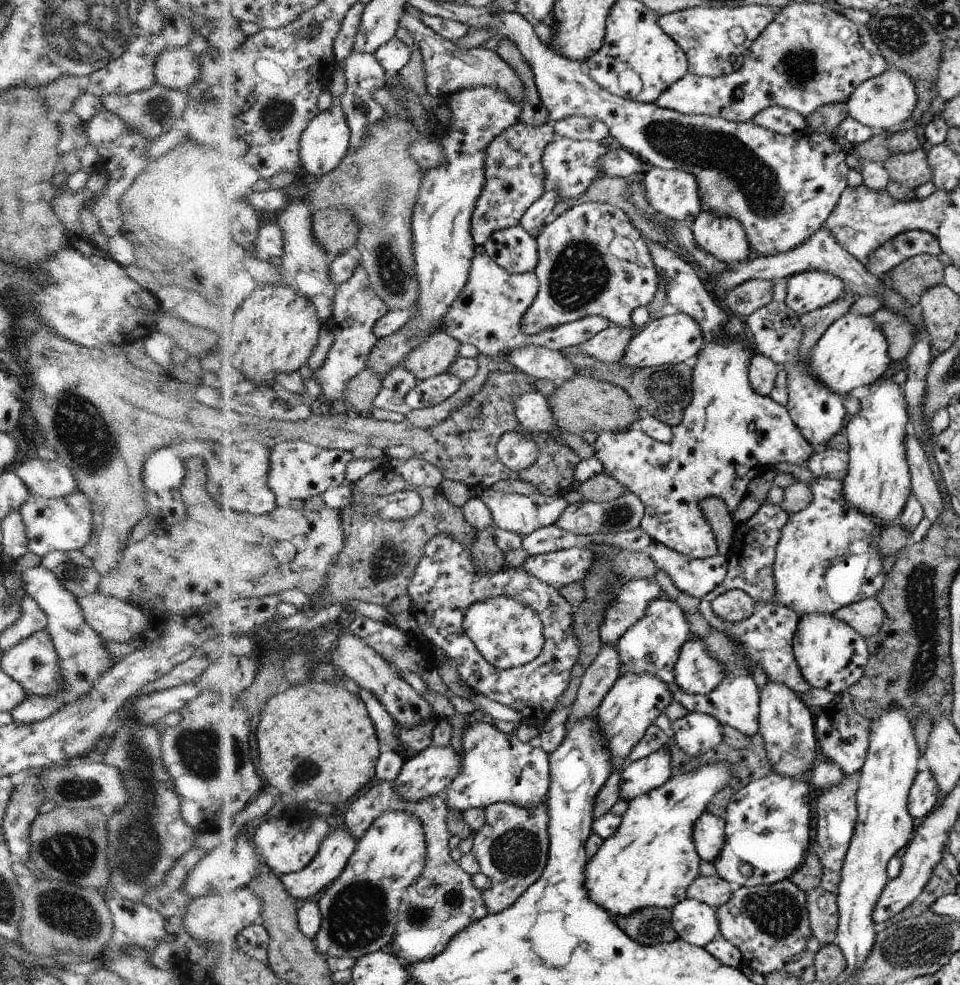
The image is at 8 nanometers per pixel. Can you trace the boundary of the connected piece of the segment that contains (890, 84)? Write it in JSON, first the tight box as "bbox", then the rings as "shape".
{"bbox":[847,67,918,133],"shape":[[[890,67],[880,76],[870,78],[854,90],[847,102],[848,114],[856,122],[869,126],[875,133],[898,129],[905,120],[914,116],[914,108],[918,104],[917,86],[914,84],[913,78],[897,68]]]}

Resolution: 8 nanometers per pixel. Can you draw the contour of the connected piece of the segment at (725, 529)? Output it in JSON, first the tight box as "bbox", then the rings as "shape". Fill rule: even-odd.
{"bbox":[701,498,735,556],"shape":[[[719,498],[702,500],[701,508],[717,536],[718,555],[727,556],[733,543],[735,523],[728,511],[728,503]]]}

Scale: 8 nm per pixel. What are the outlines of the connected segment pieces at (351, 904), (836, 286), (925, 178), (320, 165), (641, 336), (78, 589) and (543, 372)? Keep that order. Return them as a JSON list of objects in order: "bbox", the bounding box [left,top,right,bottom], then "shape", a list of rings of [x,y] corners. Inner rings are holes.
[{"bbox":[318,808,428,958],"shape":[[[402,808],[387,810],[378,822],[370,828],[368,834],[359,842],[358,850],[350,859],[344,874],[320,895],[324,924],[318,936],[318,952],[327,958],[357,958],[381,951],[393,944],[398,930],[398,920],[402,902],[410,886],[424,874],[428,865],[428,836],[422,818]]]},{"bbox":[786,272,844,315],"shape":[[[802,272],[787,281],[786,304],[802,315],[823,308],[844,295],[844,282],[830,272]]]},{"bbox":[881,149,932,188],"shape":[[[916,149],[908,153],[892,153],[881,163],[888,173],[889,180],[909,188],[932,181],[932,168],[926,160],[926,153]]]},{"bbox":[302,96,352,177],"shape":[[[332,96],[331,107],[321,112],[310,124],[302,136],[302,164],[306,170],[316,177],[322,177],[336,170],[351,150],[352,130],[343,107],[342,96]]]},{"bbox":[620,313,705,370],"shape":[[[676,313],[658,319],[652,319],[641,332],[636,334],[626,347],[624,356],[620,360],[622,366],[632,370],[640,368],[659,367],[684,362],[692,362],[698,353],[705,347],[705,337],[698,322],[686,314]]]},{"bbox":[42,550,102,598],"shape":[[[82,550],[52,551],[42,557],[42,566],[58,578],[58,582],[77,598],[99,592],[102,576],[94,570],[92,560]]]},{"bbox":[506,346,576,386],"shape":[[[522,346],[512,350],[506,361],[522,372],[536,379],[550,380],[553,385],[561,386],[576,375],[576,368],[561,351],[534,346]]]}]

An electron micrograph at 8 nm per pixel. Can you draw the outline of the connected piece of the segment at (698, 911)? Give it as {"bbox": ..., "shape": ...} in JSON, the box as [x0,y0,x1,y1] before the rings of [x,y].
{"bbox":[671,898,720,947],"shape":[[[686,898],[671,909],[672,928],[678,939],[704,947],[720,932],[717,909],[696,899]]]}

